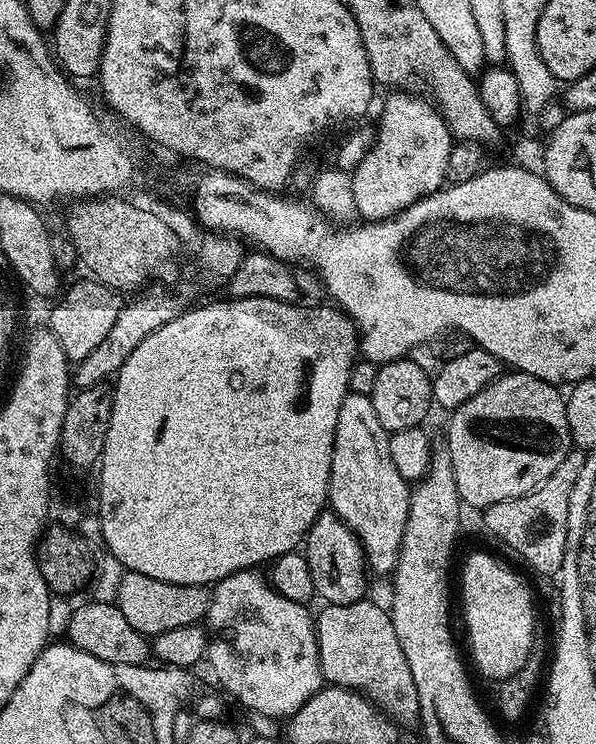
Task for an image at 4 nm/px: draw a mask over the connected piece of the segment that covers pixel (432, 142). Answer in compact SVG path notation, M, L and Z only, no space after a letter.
M396 90L389 95L392 97L380 112L380 129L375 129L370 150L352 172L354 206L361 221L391 220L414 202L439 192L448 180L452 132L431 99L412 94Z

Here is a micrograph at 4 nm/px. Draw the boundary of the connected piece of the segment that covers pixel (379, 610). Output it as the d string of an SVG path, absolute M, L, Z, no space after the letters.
M363 598L352 605L332 605L325 603L315 617L316 641L318 642L318 658L325 681L337 688L352 688L361 692L372 701L380 711L388 715L388 719L397 725L416 724L420 715L418 706L418 690L414 690L414 678L410 675L410 665L406 663L406 654L402 654L402 645L398 642L398 634L394 634L394 622L391 611L370 598Z

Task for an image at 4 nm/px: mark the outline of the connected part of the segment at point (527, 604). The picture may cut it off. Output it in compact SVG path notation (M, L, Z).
M476 552L464 564L464 573L460 576L460 592L464 595L464 624L468 627L468 644L472 647L472 660L476 663L476 668L484 676L489 676L493 682L505 680L507 676L513 676L522 667L528 657L533 655L532 639L536 636L536 612L532 609L532 592L524 585L524 580L516 572L511 572L500 560L495 560L492 556L487 556L484 552Z

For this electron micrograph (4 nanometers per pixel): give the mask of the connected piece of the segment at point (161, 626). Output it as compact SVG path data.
M125 571L114 603L134 630L154 638L158 634L166 634L166 630L178 630L178 626L200 624L209 615L208 604L212 598L213 593L203 584L158 582L158 578L149 578L147 574Z

